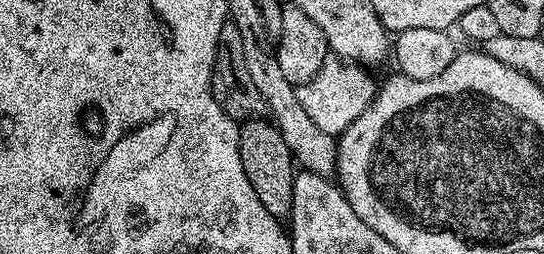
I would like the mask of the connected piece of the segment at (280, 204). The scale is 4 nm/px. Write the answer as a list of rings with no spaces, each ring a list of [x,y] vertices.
[[[260,116],[249,118],[242,123],[239,126],[239,151],[241,152],[241,168],[245,168],[247,182],[253,184],[255,198],[261,200],[264,214],[271,215],[275,220],[286,219],[291,213],[297,163],[292,158],[285,140],[281,140],[281,132],[274,122]]]

